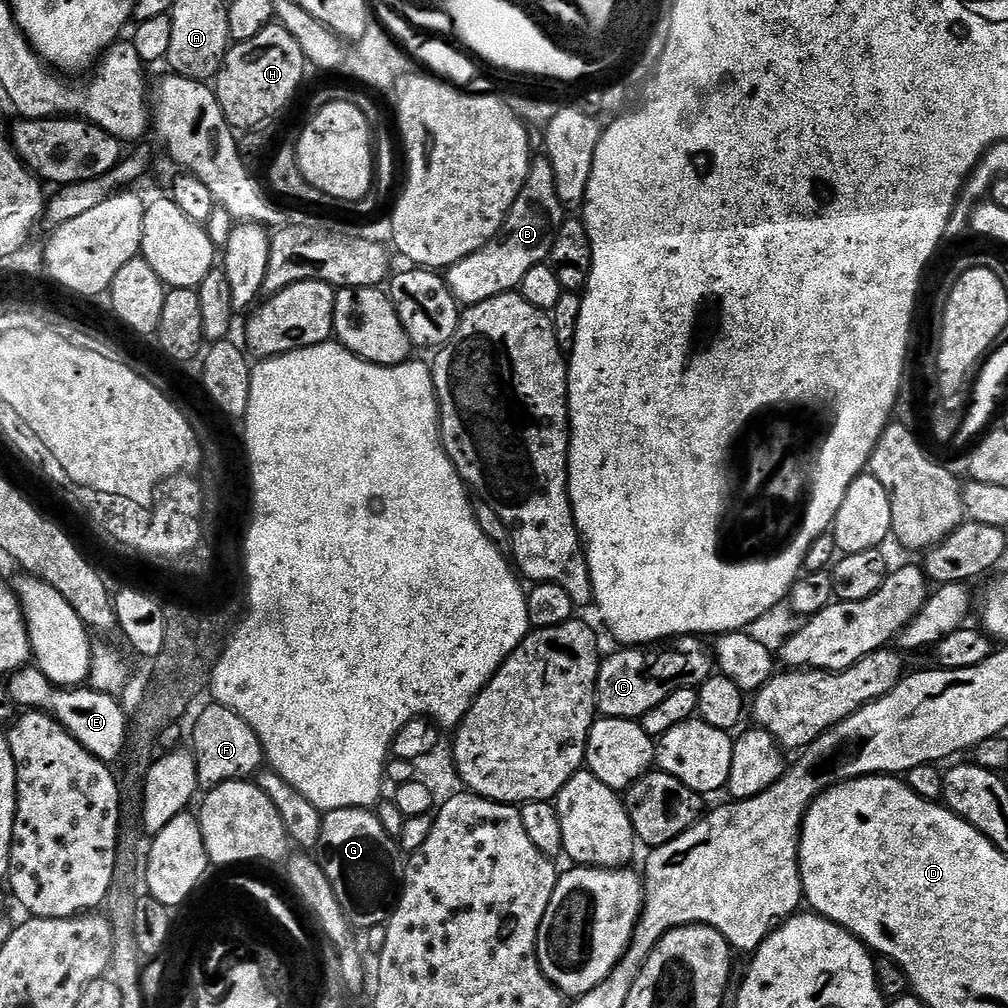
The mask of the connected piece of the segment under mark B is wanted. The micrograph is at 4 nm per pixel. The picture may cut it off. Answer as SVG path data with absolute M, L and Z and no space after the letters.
M546 158L533 159L528 165L526 182L522 186L518 198L514 198L514 206L510 206L510 210L495 238L486 242L486 246L482 246L482 250L462 258L462 262L454 262L454 266L450 266L446 270L446 279L456 301L462 306L471 306L478 302L486 302L486 298L494 298L503 292L517 291L522 278L526 278L526 273L533 266L538 266L547 261L550 250L554 246L556 232L565 219L566 209L558 198L558 190L554 182L554 170L550 166L550 162Z

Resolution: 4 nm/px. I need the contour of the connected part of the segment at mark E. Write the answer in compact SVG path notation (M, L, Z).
M25 666L19 672L11 673L11 680L7 690L17 709L39 710L53 716L91 756L97 756L99 760L113 762L125 755L130 740L130 716L120 709L120 700L113 695L98 692L91 686L61 688L51 684L46 674L35 666Z

